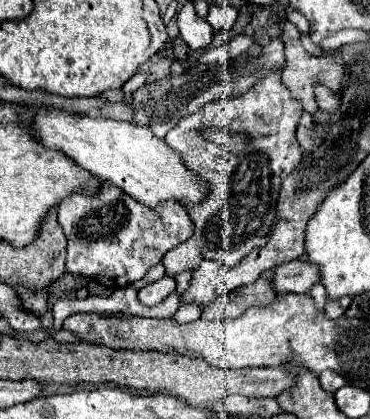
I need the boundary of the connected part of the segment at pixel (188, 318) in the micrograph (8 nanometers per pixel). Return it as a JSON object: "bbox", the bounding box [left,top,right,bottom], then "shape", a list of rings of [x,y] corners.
{"bbox":[173,303,201,324],"shape":[[[197,303],[181,304],[173,318],[181,324],[190,323],[201,317],[201,307]]]}

